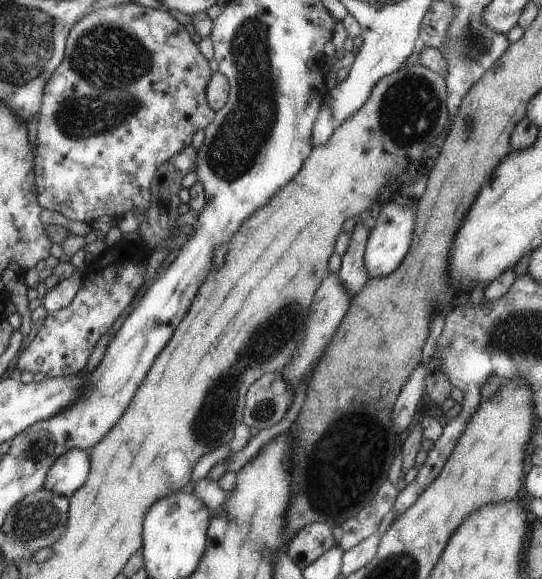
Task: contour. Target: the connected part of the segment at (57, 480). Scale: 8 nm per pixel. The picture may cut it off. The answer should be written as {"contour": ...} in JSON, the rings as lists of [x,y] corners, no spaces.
{"contour":[[[70,449],[53,464],[45,480],[44,489],[58,496],[70,497],[88,479],[89,449]]]}

